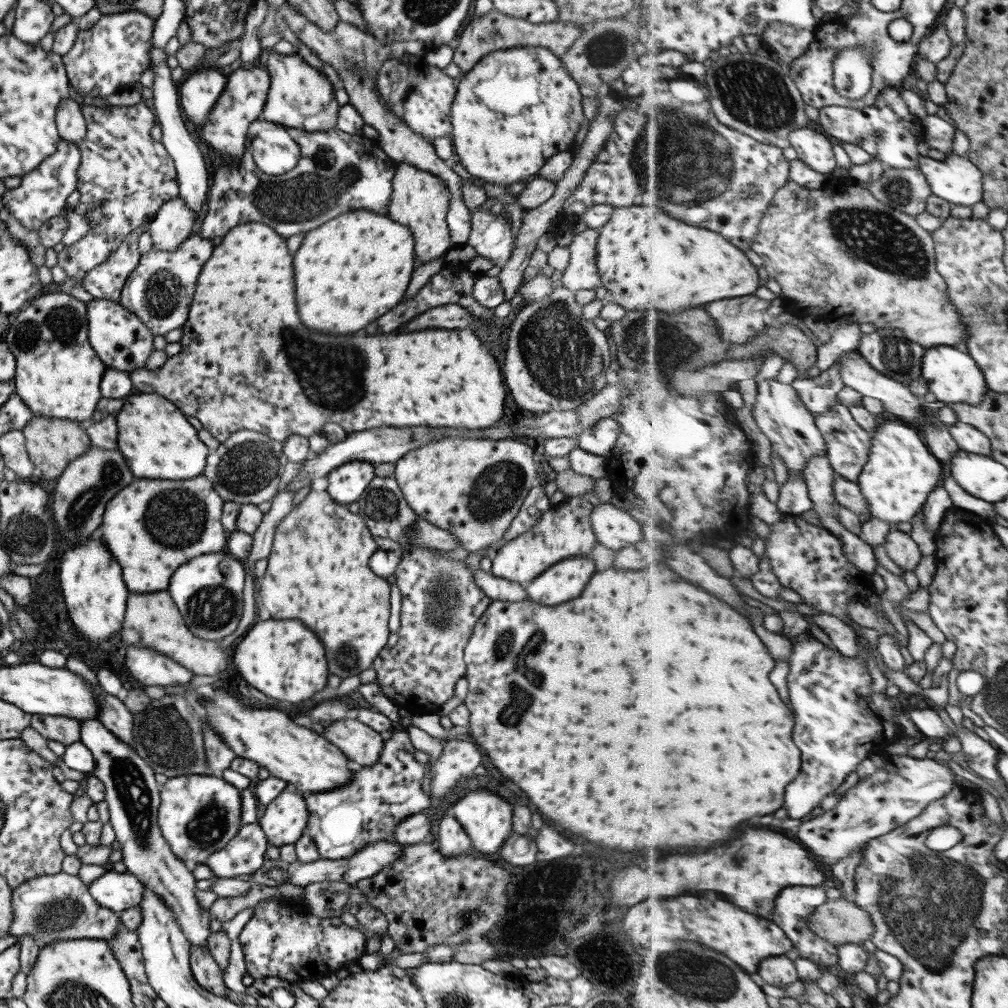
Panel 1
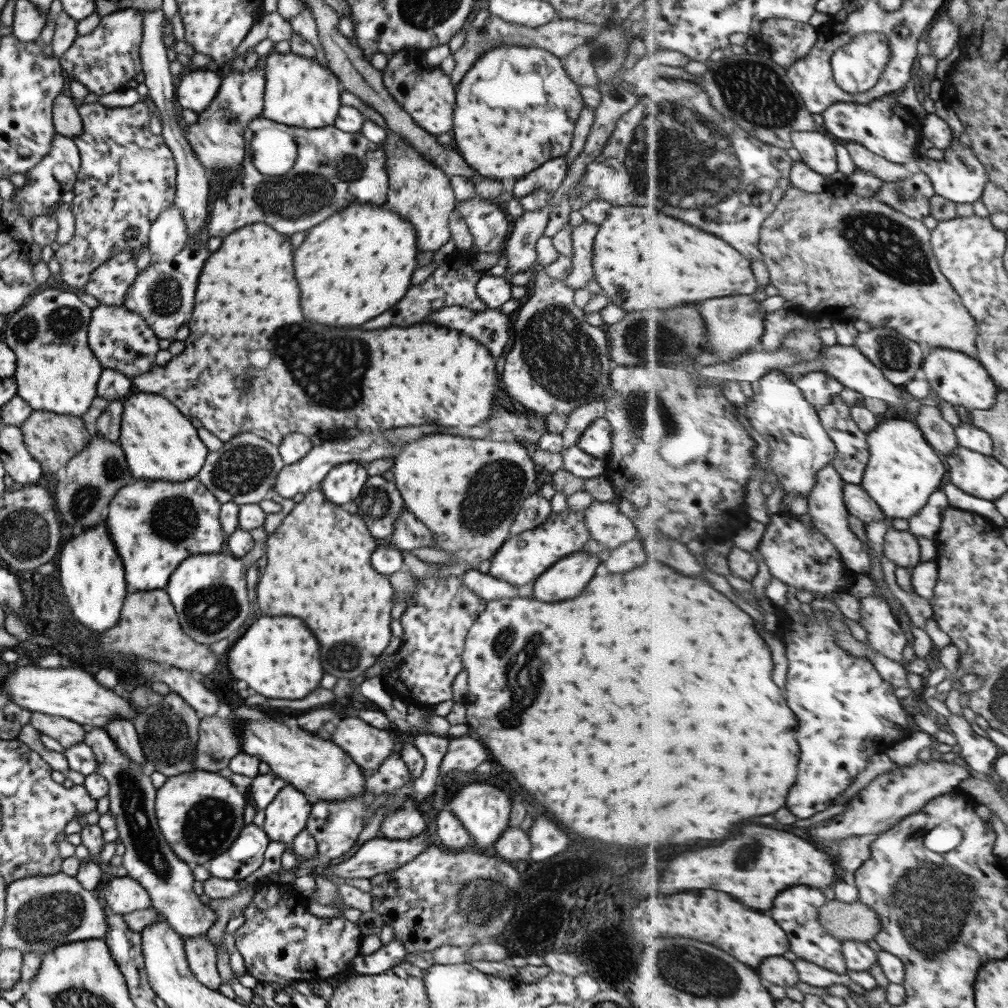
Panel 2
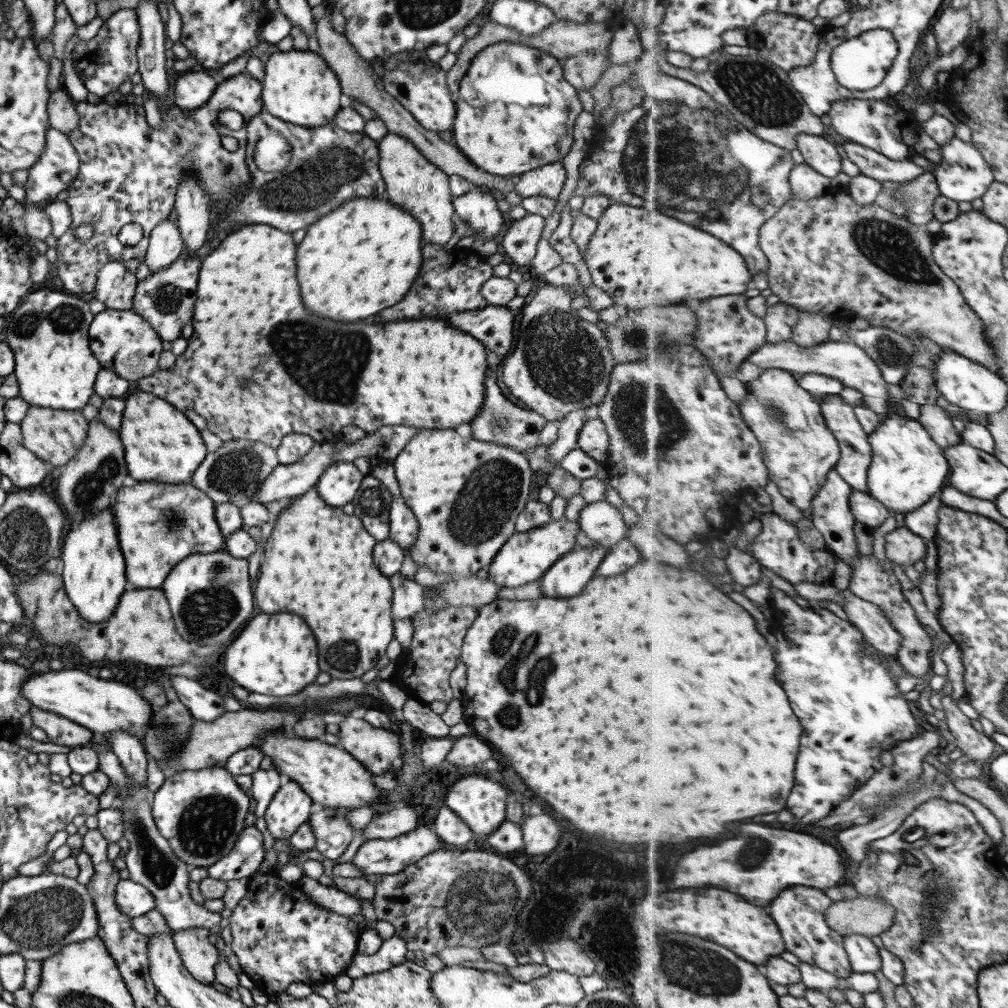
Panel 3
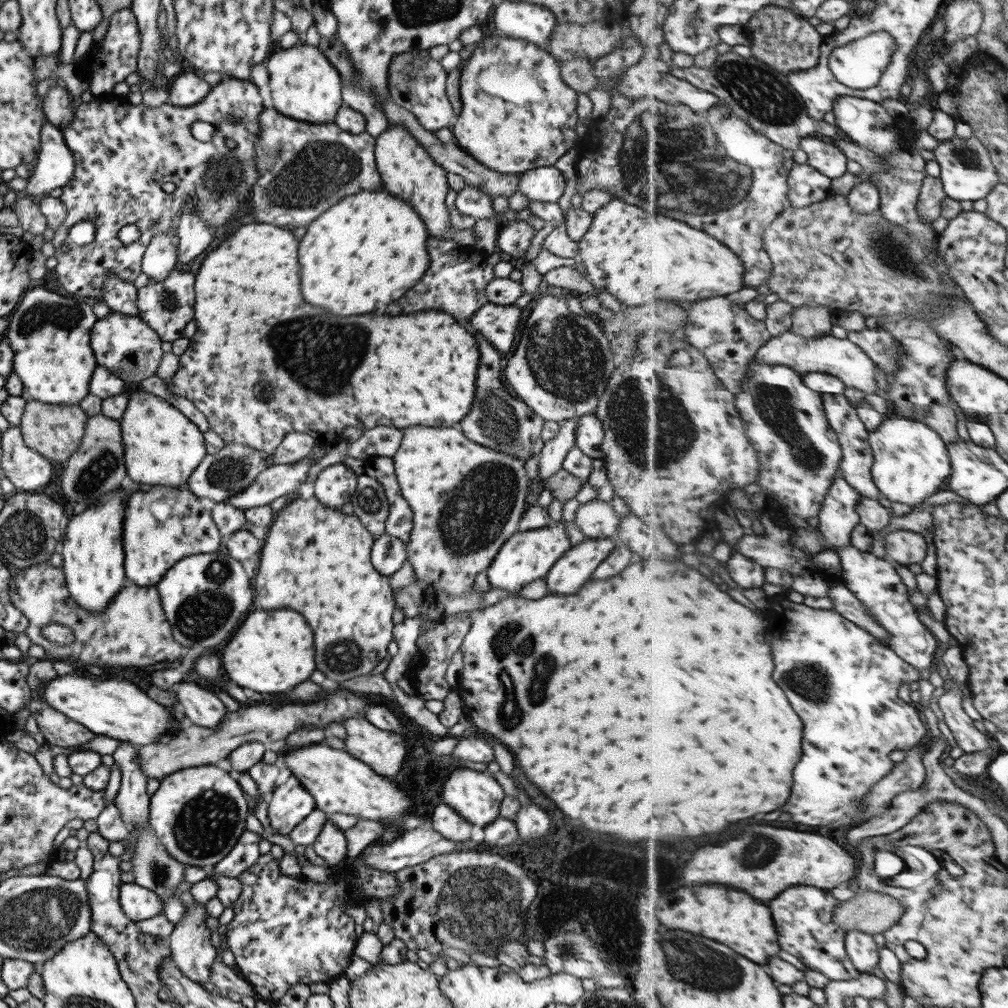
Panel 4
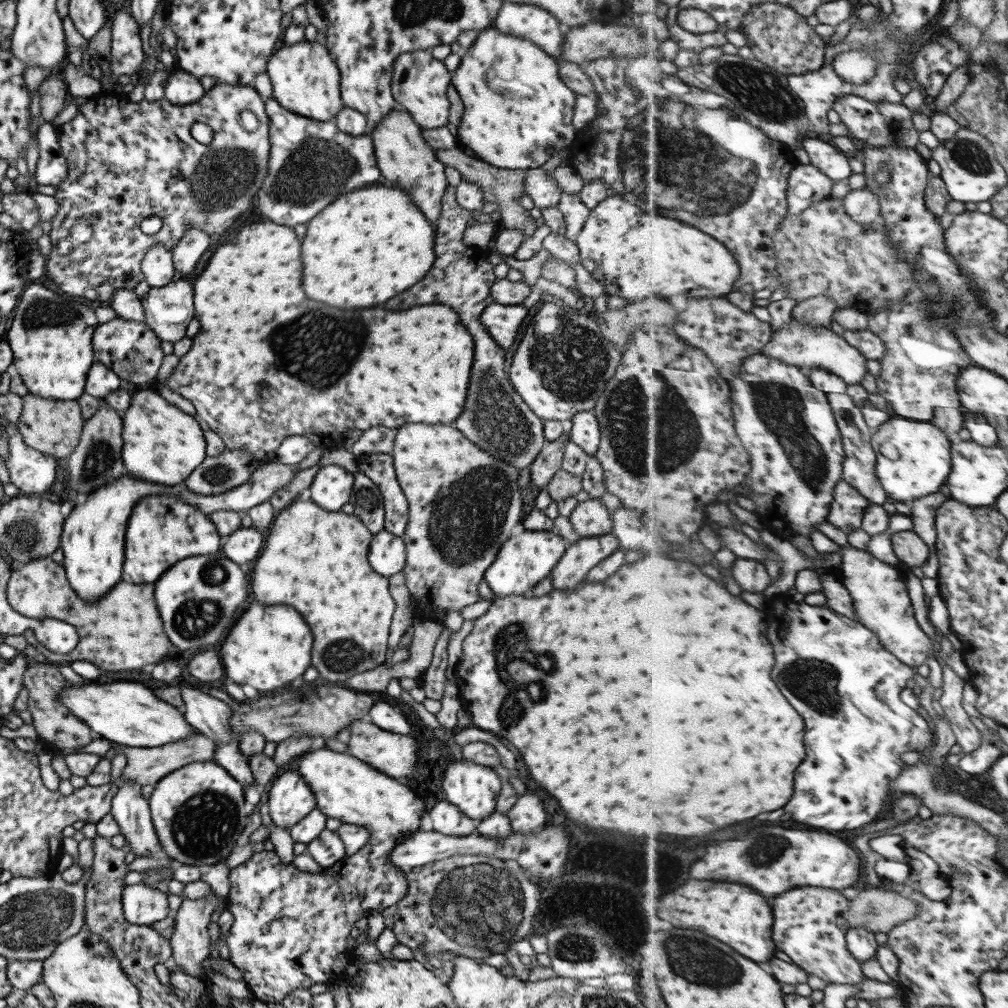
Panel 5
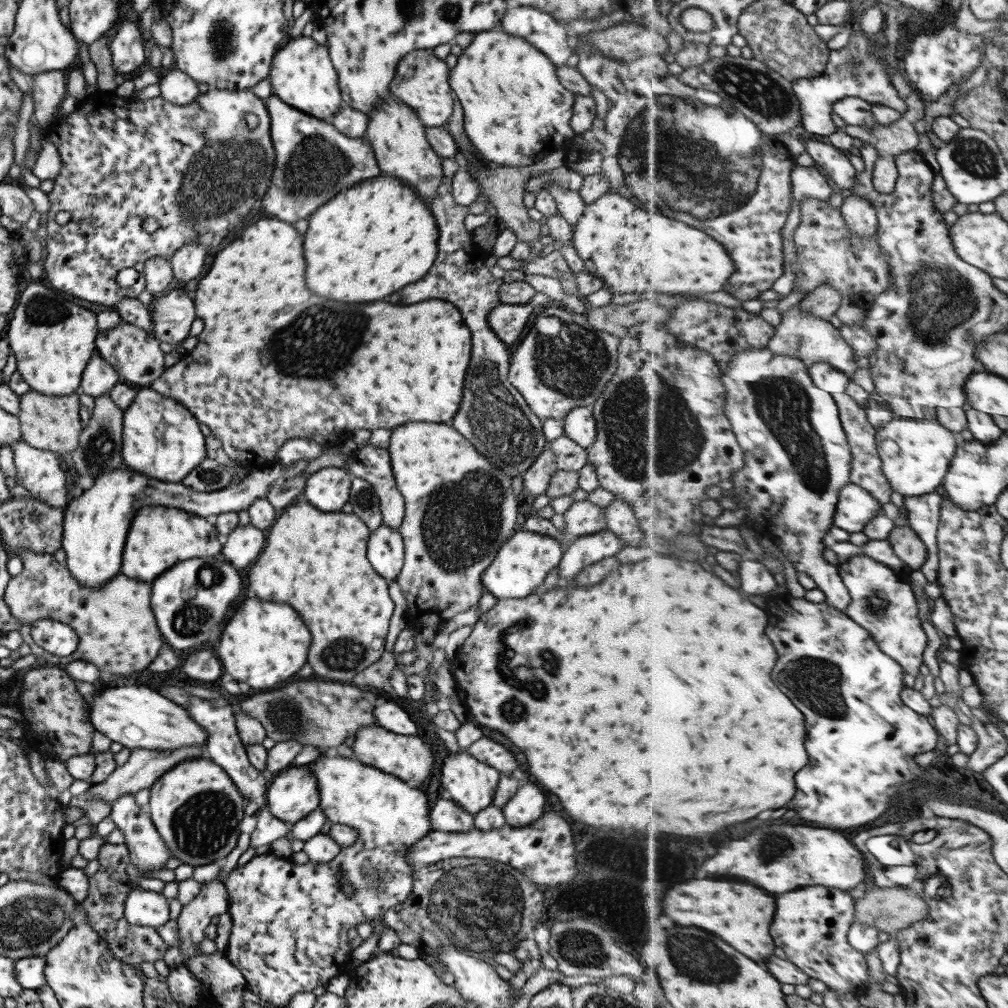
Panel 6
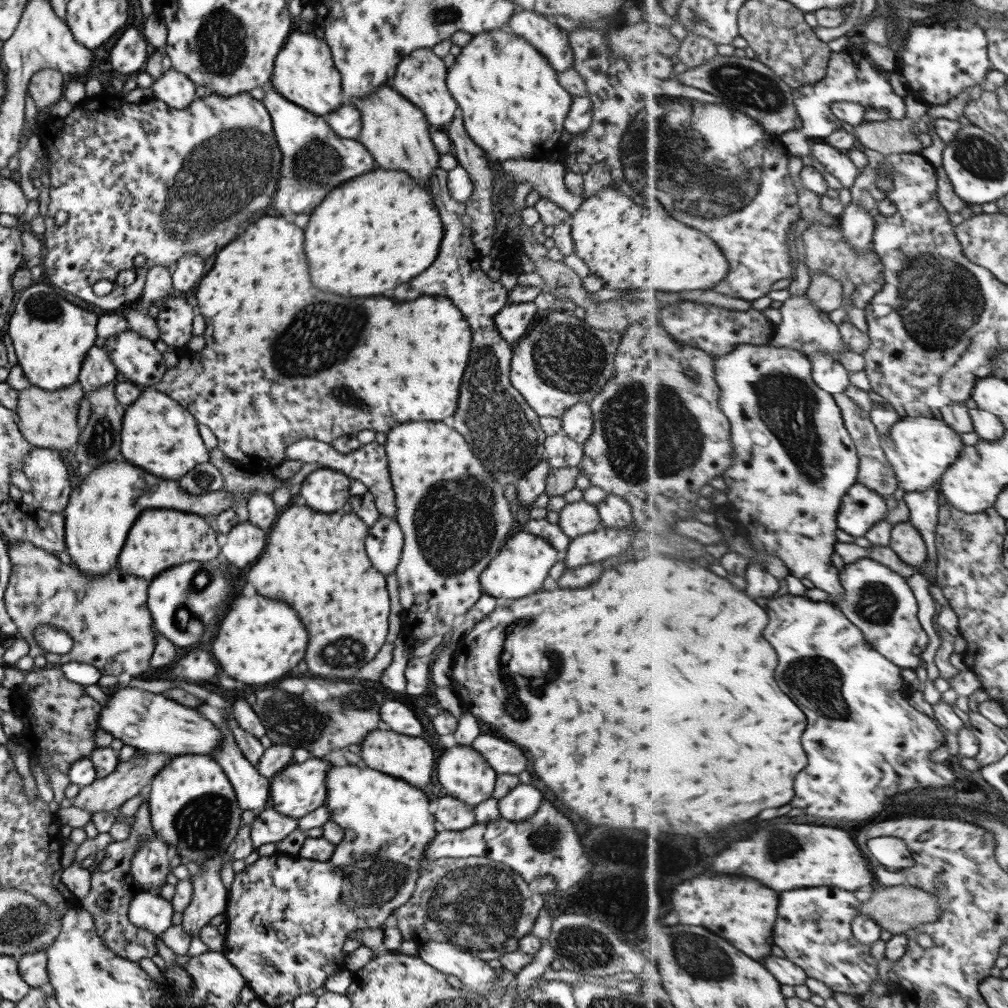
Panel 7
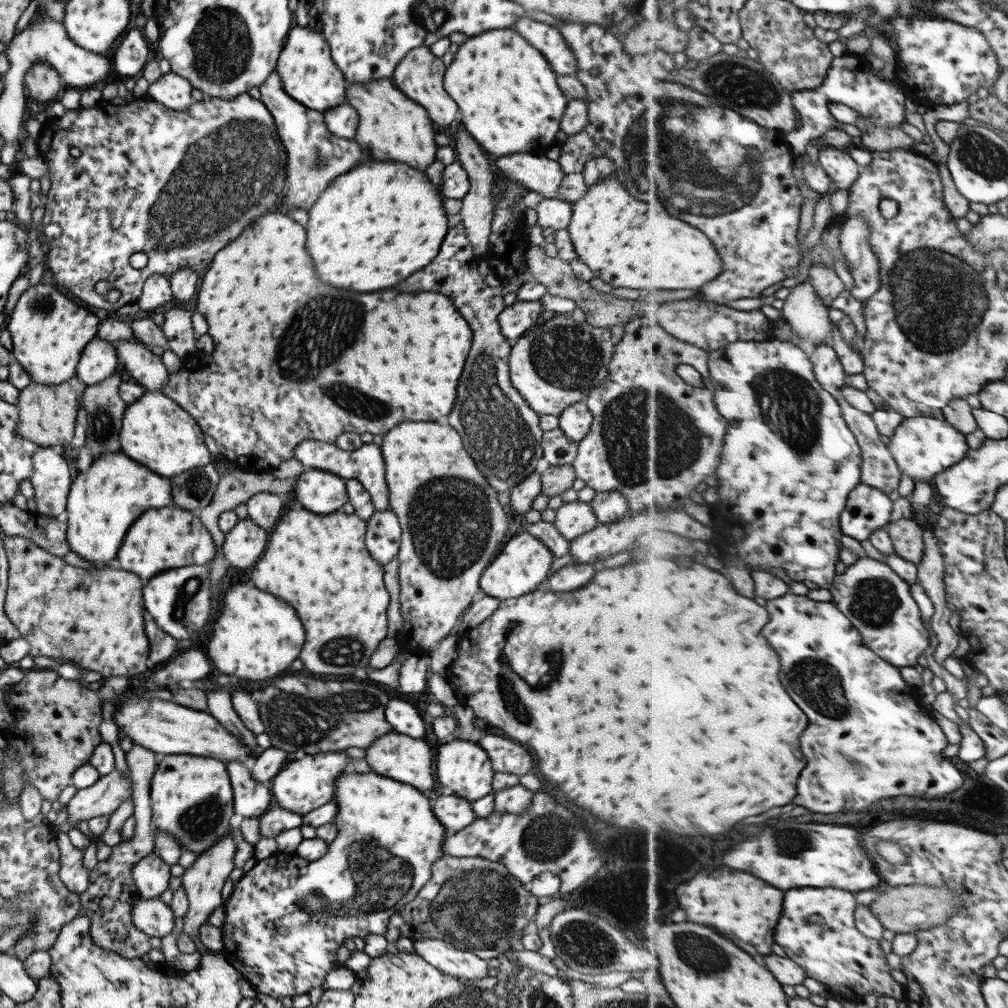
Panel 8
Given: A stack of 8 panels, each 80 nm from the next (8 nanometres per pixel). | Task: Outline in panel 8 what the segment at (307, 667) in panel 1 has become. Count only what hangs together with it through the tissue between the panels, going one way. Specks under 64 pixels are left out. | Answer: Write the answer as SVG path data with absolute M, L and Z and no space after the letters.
M231 584L223 594L221 612L211 626L211 636L207 640L207 656L211 664L223 674L235 674L237 678L243 678L243 680L245 678L265 680L281 674L283 668L289 668L289 664L297 658L301 644L303 644L303 628L291 606L247 584Z

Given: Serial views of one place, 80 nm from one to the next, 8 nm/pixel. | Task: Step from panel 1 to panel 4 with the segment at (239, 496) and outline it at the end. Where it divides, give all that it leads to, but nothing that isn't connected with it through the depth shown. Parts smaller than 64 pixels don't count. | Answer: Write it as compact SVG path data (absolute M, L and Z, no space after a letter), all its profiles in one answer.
M224 443L219 450L206 454L186 480L191 494L207 500L209 503L221 503L227 497L242 491L250 485L256 476L272 464L273 456L261 451L253 451L242 443Z

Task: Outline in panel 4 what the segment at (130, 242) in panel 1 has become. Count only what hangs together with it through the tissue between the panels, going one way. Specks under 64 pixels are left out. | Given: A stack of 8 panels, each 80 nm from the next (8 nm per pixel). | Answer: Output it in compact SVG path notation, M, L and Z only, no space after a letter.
M106 274L102 284L102 300L113 313L137 316L136 301L137 289L133 283L121 280L112 274Z

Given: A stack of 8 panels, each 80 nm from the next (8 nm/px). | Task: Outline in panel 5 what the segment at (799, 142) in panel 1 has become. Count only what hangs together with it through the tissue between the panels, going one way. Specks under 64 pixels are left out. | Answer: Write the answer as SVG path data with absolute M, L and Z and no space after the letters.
M803 137L801 147L808 153L811 162L834 182L847 180L853 174L851 164L849 164L849 155L833 143L829 144L821 137Z

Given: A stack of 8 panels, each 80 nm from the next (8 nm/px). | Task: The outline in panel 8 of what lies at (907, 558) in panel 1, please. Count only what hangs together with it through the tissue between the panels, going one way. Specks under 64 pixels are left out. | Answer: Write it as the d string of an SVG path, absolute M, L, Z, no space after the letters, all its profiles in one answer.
M915 518L891 521L888 531L899 556L915 562L915 564L919 564L923 560L926 553L924 528Z

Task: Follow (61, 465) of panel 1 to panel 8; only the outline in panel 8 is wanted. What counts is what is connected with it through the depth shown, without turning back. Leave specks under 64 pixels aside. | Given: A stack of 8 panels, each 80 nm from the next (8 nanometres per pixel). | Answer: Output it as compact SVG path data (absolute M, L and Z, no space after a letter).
M76 376L57 386L41 386L31 382L18 393L15 404L18 408L17 433L38 447L57 450L66 447L73 436L74 422L81 407L81 396L85 388Z

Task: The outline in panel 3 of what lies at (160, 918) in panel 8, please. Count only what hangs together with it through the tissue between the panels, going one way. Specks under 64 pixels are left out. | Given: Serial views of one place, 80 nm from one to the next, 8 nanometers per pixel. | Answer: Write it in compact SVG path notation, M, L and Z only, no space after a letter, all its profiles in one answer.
M129 878L117 882L114 899L117 908L130 918L141 916L153 910L155 906L155 899L148 890Z

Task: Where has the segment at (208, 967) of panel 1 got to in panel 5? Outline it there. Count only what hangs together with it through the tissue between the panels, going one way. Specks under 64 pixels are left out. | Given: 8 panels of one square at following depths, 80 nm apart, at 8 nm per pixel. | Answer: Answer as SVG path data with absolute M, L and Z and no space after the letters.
M209 891L205 897L197 900L183 898L174 918L174 930L169 938L172 951L170 962L172 966L182 970L189 976L203 979L201 976L201 964L209 957L210 939L207 934L209 916L214 910L222 910L226 907L225 900L217 896L214 891Z

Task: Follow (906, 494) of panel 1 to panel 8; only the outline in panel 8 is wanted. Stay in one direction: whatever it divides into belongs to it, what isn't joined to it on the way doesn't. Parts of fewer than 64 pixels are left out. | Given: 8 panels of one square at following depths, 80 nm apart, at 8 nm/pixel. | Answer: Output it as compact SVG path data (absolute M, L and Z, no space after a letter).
M911 417L906 418L897 427L887 448L900 464L899 468L903 474L912 480L915 478L915 480L922 480L923 482L932 482L938 474L965 459L971 450L969 445L967 435L945 418Z

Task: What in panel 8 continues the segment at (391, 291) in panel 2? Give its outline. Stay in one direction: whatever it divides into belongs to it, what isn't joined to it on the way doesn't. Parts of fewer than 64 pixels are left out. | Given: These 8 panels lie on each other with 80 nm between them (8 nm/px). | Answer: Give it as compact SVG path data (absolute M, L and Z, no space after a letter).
M368 155L329 182L315 204L308 208L307 214L305 246L307 254L311 254L315 262L315 272L331 286L355 292L383 290L421 270L439 252L448 229L442 196L424 171L412 169L411 165L402 162L378 161Z

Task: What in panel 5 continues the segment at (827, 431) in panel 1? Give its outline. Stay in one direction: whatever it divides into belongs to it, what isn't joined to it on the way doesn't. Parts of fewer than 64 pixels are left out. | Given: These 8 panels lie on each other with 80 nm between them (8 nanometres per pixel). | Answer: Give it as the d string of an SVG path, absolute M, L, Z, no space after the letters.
M831 393L828 394L828 397L839 428L841 429L844 447L846 448L847 459L844 462L843 478L857 488L861 494L866 495L872 503L879 505L885 504L890 496L881 484L881 479L877 474L877 454L872 446L872 438L875 430L867 424L862 408L857 406L857 403L849 394Z

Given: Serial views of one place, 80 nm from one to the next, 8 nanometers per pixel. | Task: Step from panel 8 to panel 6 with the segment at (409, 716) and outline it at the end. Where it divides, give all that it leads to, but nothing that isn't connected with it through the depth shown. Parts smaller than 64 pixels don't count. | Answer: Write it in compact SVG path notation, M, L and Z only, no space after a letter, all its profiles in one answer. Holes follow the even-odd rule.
M382 700L373 710L375 717L375 725L391 731L395 734L402 734L405 736L415 735L417 726L409 717L409 714L401 709L399 705L389 700ZM385 702L385 704L383 704ZM381 704L381 706L379 706Z

